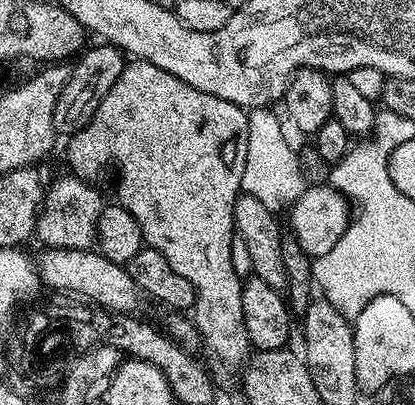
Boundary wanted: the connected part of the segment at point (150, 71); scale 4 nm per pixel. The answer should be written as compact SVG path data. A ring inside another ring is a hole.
M132 59L125 64L122 75L118 75L118 83L114 83L114 87L110 87L110 91L106 91L106 99L102 99L102 103L98 103L98 111L94 111L90 123L86 123L86 127L82 127L82 131L71 134L67 138L68 165L72 168L69 170L84 180L87 185L95 185L101 191L107 191L116 185L115 204L130 211L130 215L134 215L140 233L144 237L144 245L162 254L166 263L170 263L170 267L174 267L174 271L178 271L178 275L182 275L182 279L186 279L196 289L194 324L197 331L200 332L203 348L206 347L212 352L210 369L215 380L220 383L230 380L235 373L237 376L243 370L252 349L250 339L246 335L246 319L242 315L242 291L240 290L242 281L236 276L231 262L231 241L234 236L232 216L234 215L234 203L242 193L240 184L242 183L243 164L246 163L247 119L247 112L238 108L234 103L226 103L226 99L218 99L206 91L198 91L194 87L190 87L190 83L182 83L182 79L170 75L170 71L162 71L162 67L154 67L154 63Z

